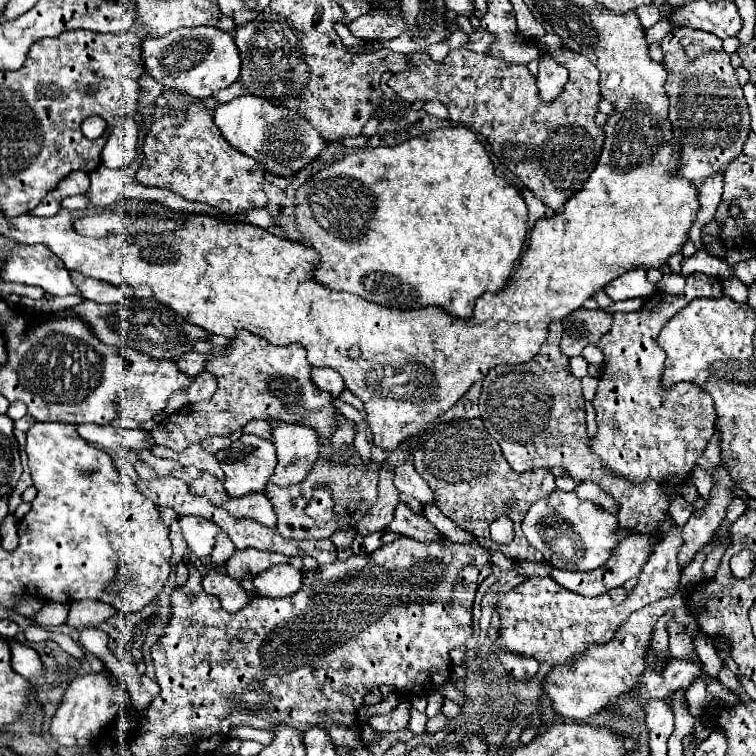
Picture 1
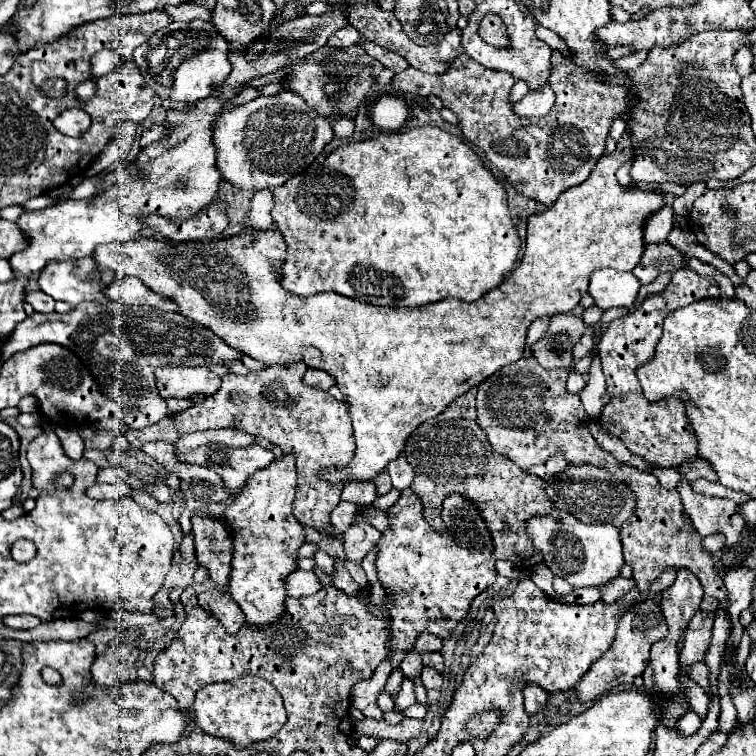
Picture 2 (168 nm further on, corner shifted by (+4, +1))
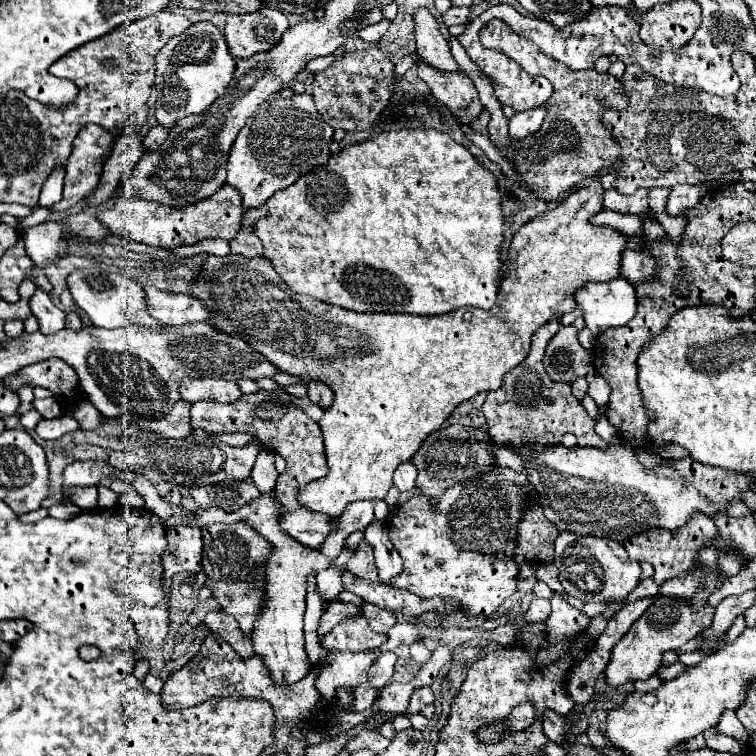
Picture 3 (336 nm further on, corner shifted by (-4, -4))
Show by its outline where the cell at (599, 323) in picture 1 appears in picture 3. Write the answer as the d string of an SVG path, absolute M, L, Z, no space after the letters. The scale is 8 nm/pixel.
M562 325L550 339L542 363L552 381L572 383L592 371L590 353L580 345L576 333L578 329L574 325Z

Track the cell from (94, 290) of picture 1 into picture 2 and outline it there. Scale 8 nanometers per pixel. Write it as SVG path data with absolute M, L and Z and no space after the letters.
M136 276L120 278L114 286L110 286L106 290L106 294L116 302L146 304L146 306L152 306L152 308L158 308L158 310L164 310L164 312L178 312L178 306L176 306L176 302L172 298L150 290Z

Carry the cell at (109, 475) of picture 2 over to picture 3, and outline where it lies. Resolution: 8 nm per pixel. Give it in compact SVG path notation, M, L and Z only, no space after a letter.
M98 485L96 489L100 489L98 507L114 507L114 505L116 505L116 501L118 501L118 495L116 495L112 489L108 489L108 487L102 487L102 485Z

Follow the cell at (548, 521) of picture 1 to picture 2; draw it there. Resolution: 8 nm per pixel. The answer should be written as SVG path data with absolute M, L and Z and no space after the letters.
M552 510L550 516L528 520L528 534L552 574L564 578L572 588L604 586L618 578L624 566L618 528L612 528L612 524L584 524L564 510Z

